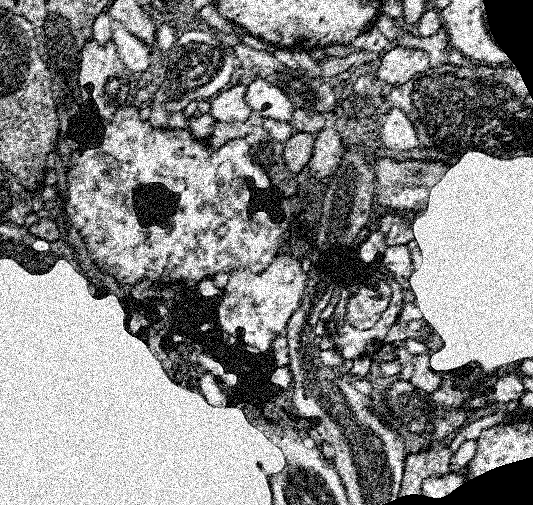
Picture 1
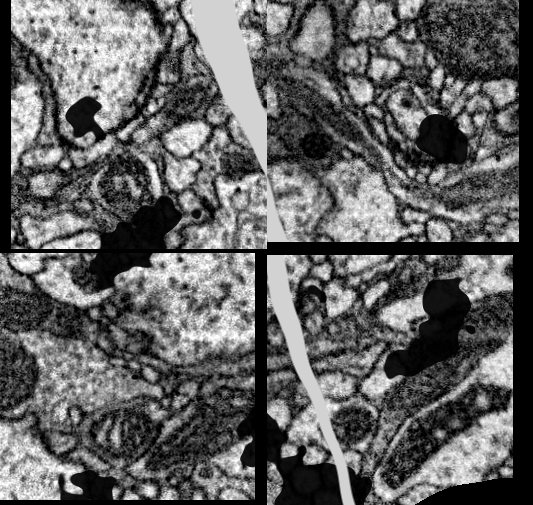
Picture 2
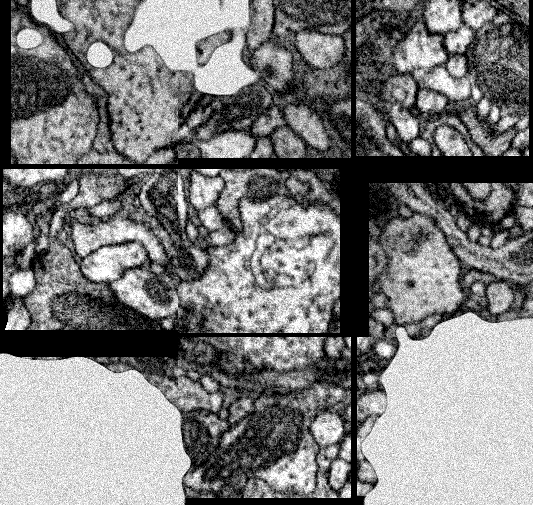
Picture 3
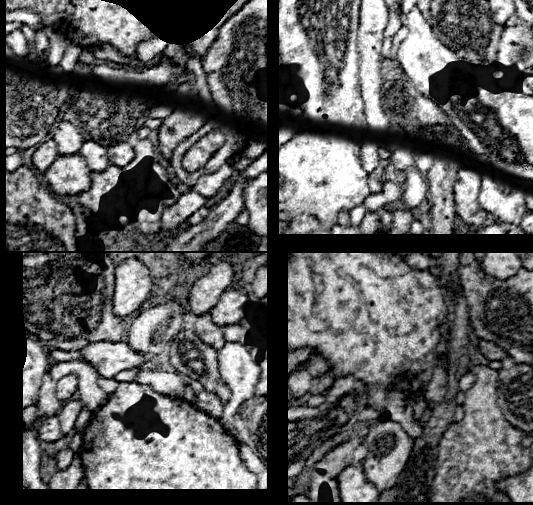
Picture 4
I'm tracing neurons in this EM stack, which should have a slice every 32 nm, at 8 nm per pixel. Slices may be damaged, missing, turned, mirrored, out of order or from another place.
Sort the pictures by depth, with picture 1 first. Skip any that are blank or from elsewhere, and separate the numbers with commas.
1, 2, 3, 4

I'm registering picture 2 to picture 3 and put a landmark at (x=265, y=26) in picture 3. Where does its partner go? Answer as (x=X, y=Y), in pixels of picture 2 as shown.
(x=246, y=3)

